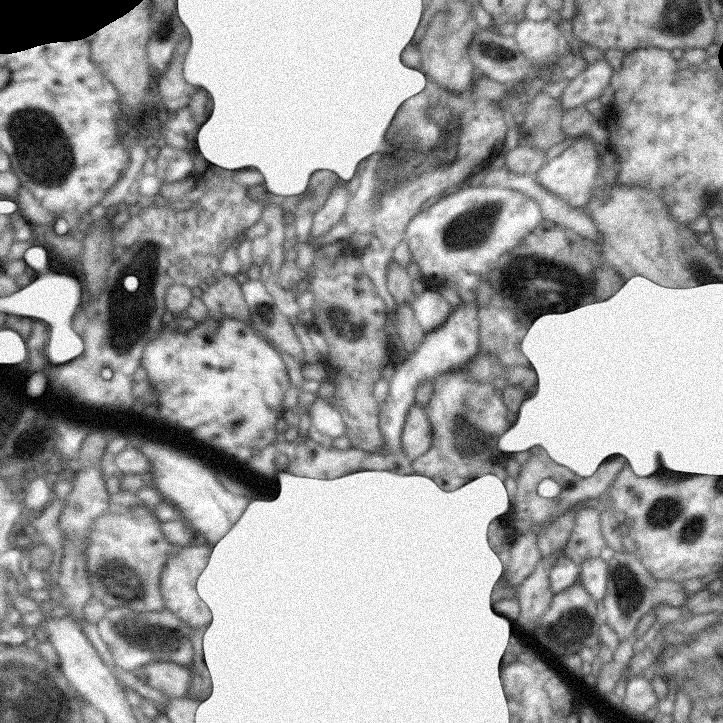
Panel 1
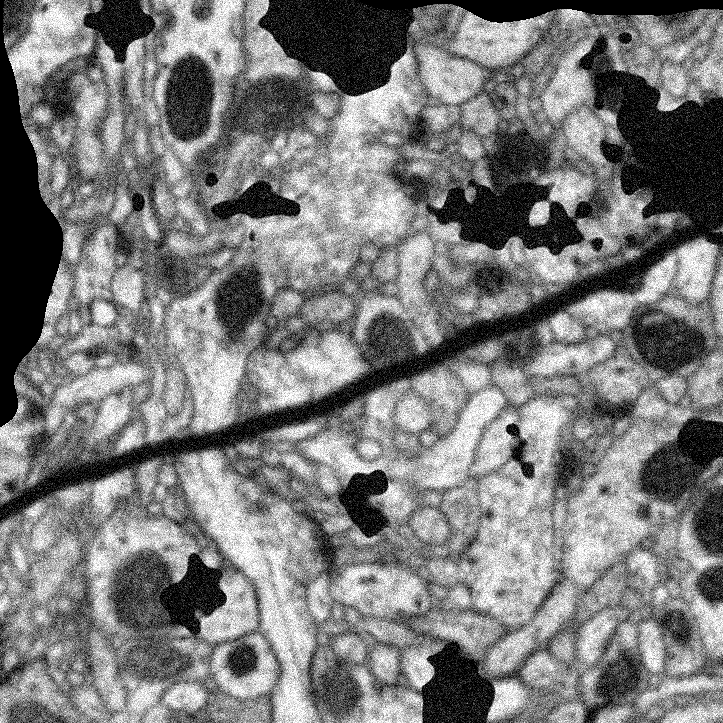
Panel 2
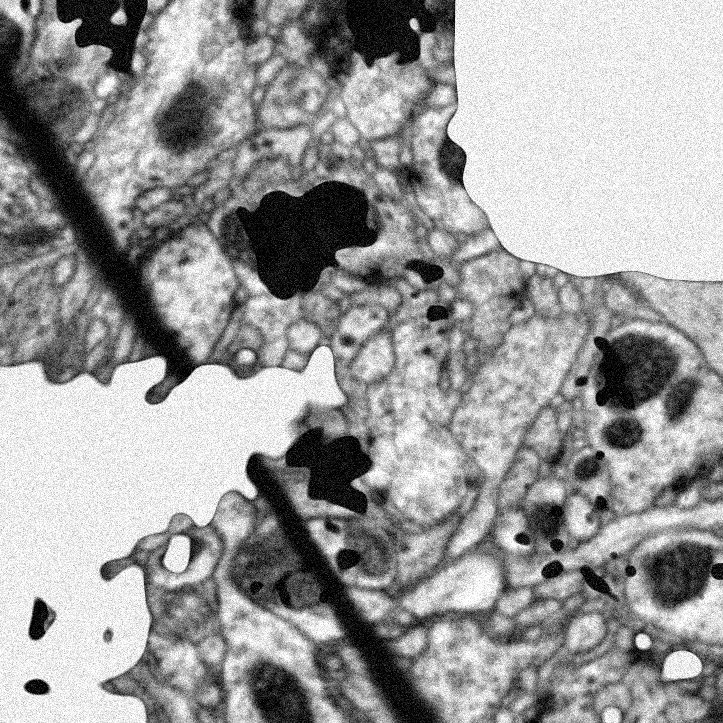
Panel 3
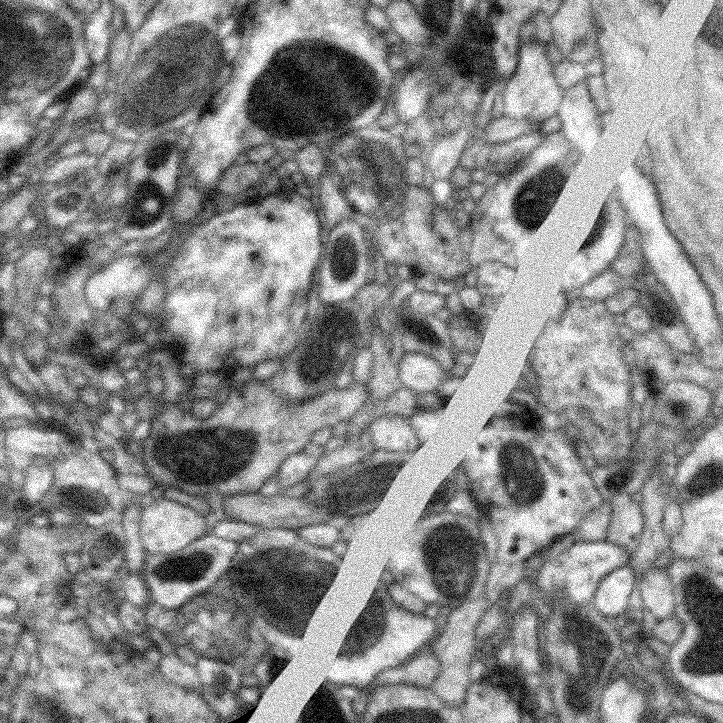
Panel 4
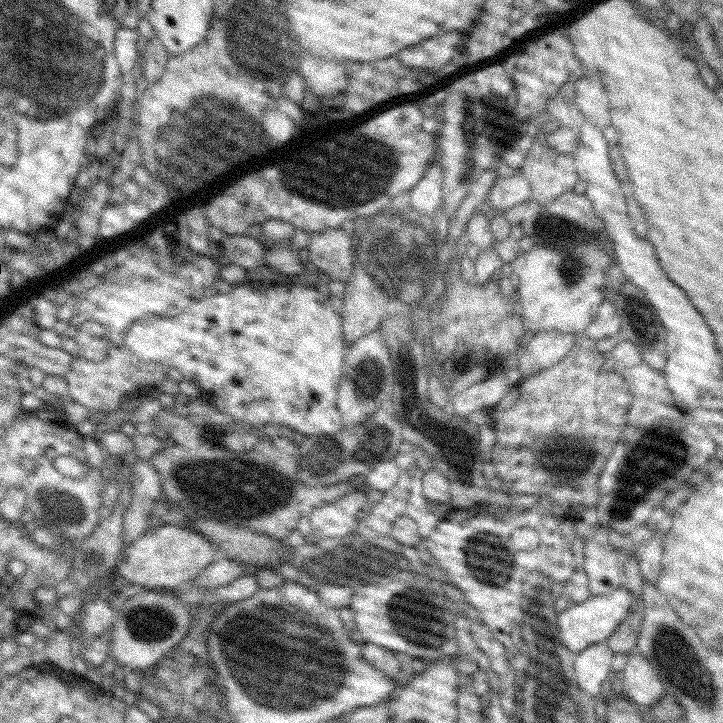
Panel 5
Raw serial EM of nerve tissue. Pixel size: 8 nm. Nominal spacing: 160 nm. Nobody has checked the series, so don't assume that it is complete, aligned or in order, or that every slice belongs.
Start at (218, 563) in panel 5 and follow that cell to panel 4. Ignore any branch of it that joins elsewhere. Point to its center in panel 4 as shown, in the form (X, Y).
(233, 530)

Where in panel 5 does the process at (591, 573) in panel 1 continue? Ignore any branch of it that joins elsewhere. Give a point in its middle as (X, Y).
(641, 685)

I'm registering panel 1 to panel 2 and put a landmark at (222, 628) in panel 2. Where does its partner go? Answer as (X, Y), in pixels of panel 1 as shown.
(192, 606)

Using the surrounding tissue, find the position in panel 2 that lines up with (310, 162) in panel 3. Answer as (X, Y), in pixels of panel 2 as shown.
(476, 287)

